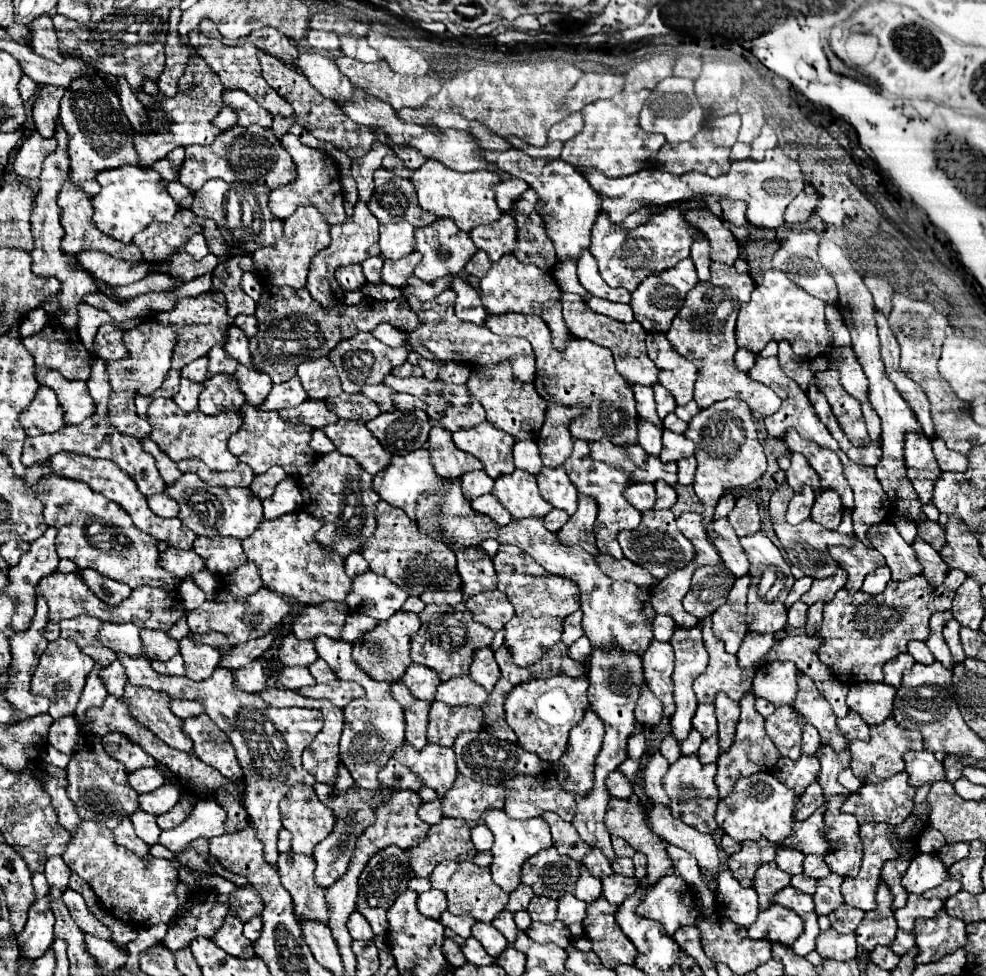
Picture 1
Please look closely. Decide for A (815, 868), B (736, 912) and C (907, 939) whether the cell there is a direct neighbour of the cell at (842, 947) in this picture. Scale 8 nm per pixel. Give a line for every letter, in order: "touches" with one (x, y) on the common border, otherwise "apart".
A: apart
B: apart
C: apart

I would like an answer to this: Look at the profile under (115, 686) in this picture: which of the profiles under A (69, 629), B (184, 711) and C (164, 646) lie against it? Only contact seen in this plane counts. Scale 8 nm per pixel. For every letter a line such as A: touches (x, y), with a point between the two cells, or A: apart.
A: touches (109, 663)
B: apart
C: apart

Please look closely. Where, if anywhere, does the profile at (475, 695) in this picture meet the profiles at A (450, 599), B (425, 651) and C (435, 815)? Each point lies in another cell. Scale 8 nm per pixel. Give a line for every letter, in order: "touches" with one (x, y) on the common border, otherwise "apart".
A: apart
B: touches (454, 676)
C: apart

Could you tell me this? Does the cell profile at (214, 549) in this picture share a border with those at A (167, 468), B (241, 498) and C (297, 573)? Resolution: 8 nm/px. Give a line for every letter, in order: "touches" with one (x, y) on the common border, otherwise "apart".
A: apart
B: touches (221, 536)
C: touches (244, 551)

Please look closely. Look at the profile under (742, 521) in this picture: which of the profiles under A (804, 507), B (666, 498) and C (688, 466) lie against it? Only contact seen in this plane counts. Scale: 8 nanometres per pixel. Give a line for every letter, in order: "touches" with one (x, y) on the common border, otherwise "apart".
A: apart
B: apart
C: apart

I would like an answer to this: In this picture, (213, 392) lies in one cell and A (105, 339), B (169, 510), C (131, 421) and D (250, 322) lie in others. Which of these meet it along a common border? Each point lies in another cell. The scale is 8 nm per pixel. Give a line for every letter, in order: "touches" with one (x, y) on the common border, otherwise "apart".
A: apart
B: apart
C: apart
D: apart

